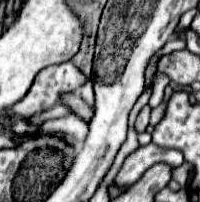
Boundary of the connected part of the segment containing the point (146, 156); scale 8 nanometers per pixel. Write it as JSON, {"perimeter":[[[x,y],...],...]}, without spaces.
{"perimeter":[[[148,144],[148,146],[140,146],[138,150],[134,150],[122,164],[118,176],[116,176],[116,184],[118,186],[132,186],[134,182],[138,182],[142,178],[142,174],[158,164],[158,162],[166,162],[172,168],[180,166],[184,162],[184,156],[180,150],[176,148],[160,148],[156,144]]]}

